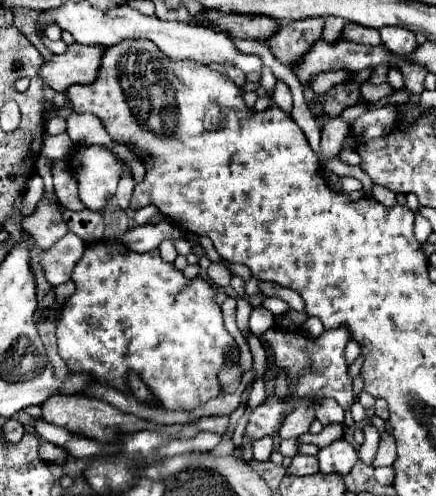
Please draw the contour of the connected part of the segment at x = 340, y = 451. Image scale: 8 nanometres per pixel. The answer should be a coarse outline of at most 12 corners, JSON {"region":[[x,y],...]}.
{"region":[[346,439],[318,451],[322,473],[346,477],[358,453]]}

